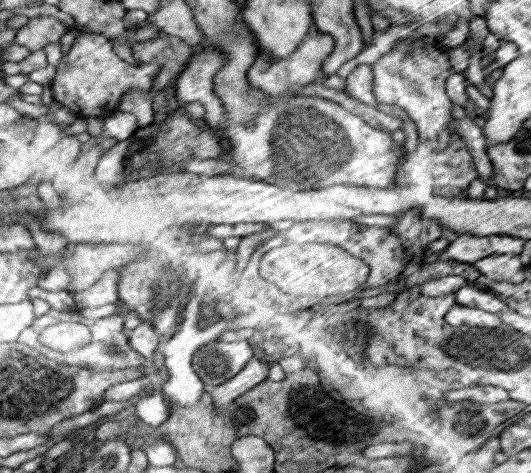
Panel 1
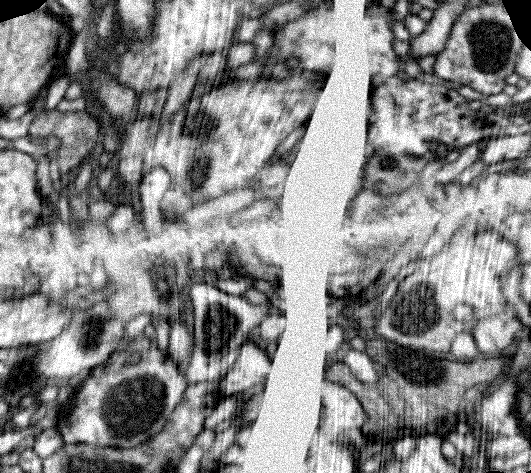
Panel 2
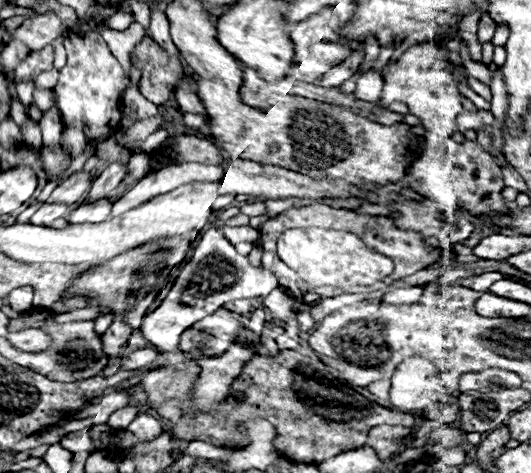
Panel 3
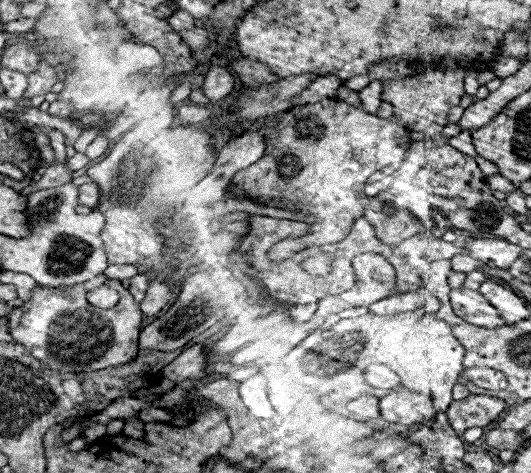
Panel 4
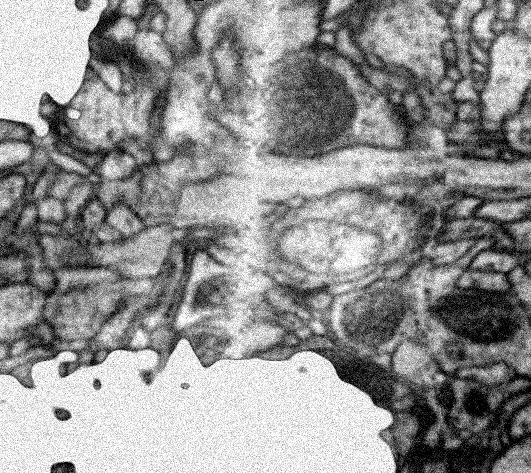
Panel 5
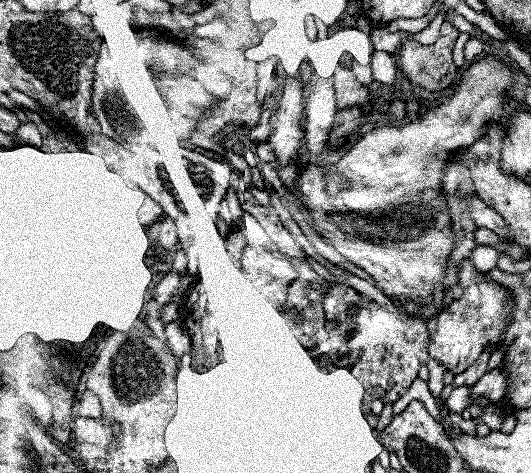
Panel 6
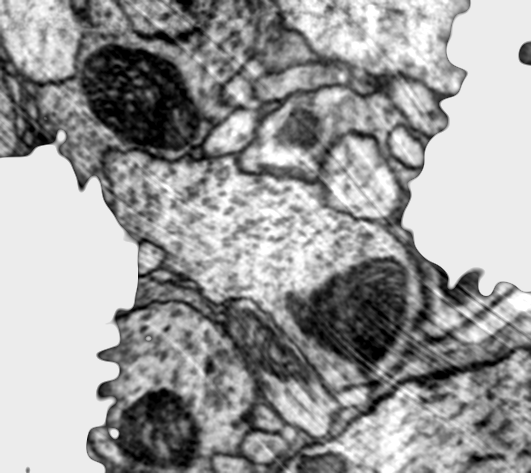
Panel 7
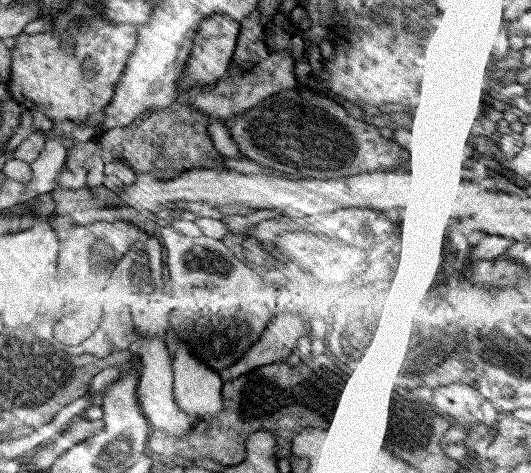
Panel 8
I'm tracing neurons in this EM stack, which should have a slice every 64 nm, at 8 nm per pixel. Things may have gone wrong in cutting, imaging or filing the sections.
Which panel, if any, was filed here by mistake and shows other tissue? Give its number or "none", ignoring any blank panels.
7

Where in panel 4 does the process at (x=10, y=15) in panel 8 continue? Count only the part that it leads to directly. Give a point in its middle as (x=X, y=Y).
(x=24, y=59)

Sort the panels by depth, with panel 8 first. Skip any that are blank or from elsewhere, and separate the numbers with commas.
8, 5, 1, 3, 6, 2, 4

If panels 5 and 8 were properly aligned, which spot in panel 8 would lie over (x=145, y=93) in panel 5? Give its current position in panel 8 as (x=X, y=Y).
(x=110, y=60)

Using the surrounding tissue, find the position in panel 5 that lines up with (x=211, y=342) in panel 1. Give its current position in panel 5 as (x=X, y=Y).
(x=202, y=331)

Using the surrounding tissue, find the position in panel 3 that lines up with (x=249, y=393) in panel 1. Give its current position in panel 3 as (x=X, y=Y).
(x=248, y=369)

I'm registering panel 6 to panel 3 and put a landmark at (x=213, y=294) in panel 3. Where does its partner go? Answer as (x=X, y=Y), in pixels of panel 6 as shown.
(x=175, y=202)

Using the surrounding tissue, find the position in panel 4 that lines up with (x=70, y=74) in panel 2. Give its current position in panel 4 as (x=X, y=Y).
(x=178, y=1)

